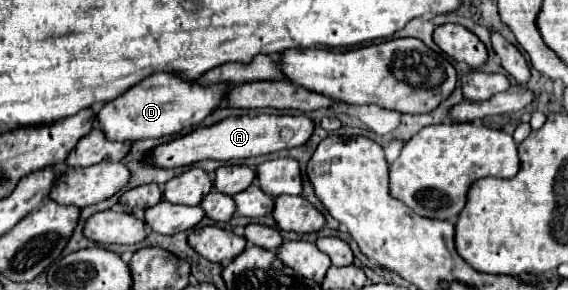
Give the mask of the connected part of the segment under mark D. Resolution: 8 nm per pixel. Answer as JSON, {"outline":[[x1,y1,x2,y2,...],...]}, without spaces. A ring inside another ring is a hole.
{"outline":[[153,72,141,82,133,84,115,100,107,102,95,122,107,140,115,142,135,142,143,138,163,138,173,136,185,128,199,126,205,116,209,116,217,106,221,106,225,88,193,88,193,82,177,80,167,72]]}

